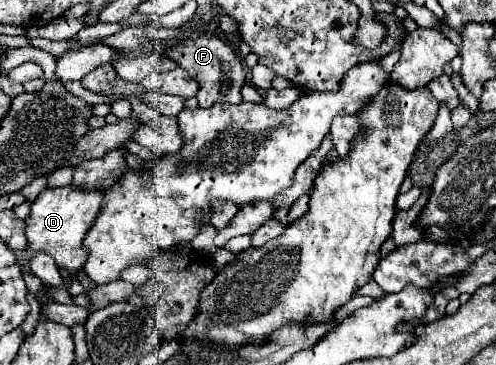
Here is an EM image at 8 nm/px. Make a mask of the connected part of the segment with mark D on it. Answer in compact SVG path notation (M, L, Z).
M72 187L46 189L38 195L38 199L30 207L30 215L24 219L26 223L26 247L24 257L30 261L36 253L44 251L54 257L58 269L66 269L76 273L82 269L86 261L86 251L82 249L82 239L90 225L94 223L102 205L102 191L78 191Z

